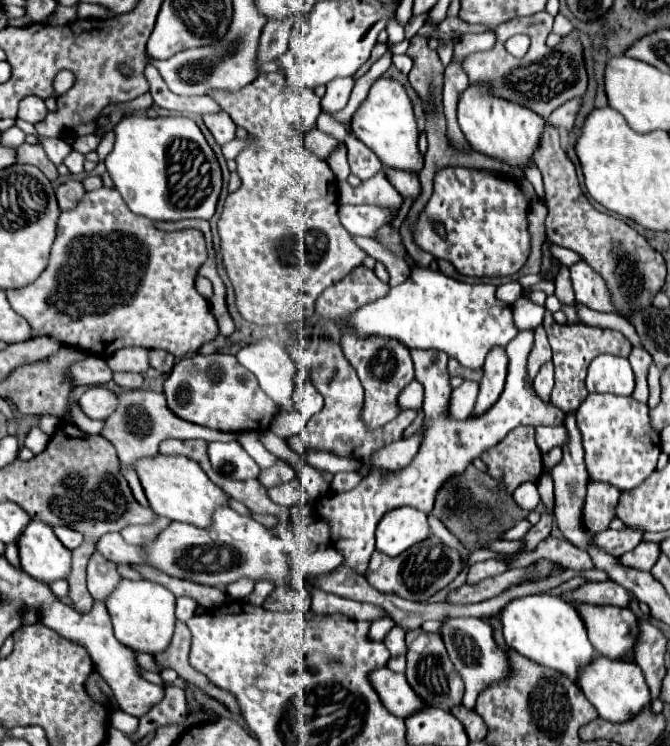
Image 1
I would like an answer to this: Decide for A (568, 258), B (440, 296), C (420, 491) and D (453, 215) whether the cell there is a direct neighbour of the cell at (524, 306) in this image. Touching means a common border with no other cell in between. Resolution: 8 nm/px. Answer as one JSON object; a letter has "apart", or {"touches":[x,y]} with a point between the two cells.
{"A":"apart","B":{"touches":[512,317]},"C":{"touches":[526,329]},"D":"apart"}

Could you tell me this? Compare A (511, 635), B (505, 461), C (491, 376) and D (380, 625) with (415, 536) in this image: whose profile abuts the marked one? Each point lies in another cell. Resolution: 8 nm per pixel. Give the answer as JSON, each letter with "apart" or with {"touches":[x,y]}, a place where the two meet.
{"A":"apart","B":"apart","C":"apart","D":"apart"}

